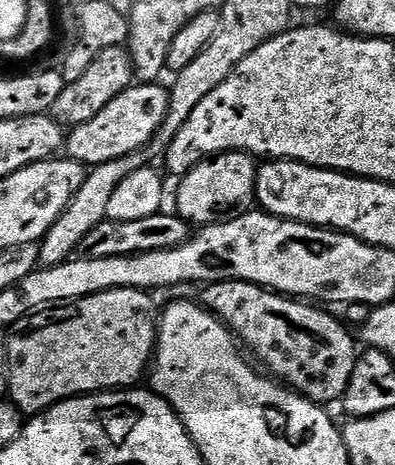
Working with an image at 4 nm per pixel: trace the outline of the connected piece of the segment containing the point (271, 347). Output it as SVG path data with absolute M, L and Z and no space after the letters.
M215 282L203 290L206 291L203 292L202 298L200 297L201 305L210 313L218 315L230 327L235 339L266 365L264 370L267 375L273 376L296 393L303 394L309 402L337 403L345 395L348 380L352 380L356 349L354 350L354 338L349 334L351 331L337 317L334 319L332 315L317 310L322 309L317 305L253 286L251 282Z

